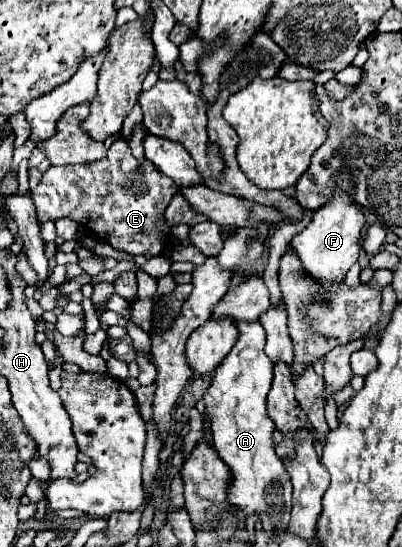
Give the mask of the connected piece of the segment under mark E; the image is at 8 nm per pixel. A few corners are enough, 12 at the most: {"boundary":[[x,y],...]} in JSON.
{"boundary":[[118,139],[100,161],[50,167],[30,197],[150,259],[178,187]]}

